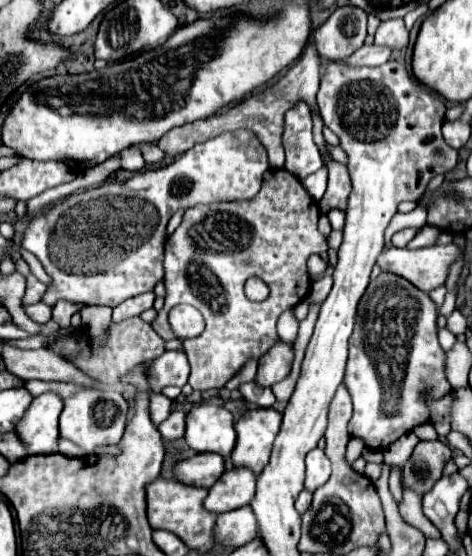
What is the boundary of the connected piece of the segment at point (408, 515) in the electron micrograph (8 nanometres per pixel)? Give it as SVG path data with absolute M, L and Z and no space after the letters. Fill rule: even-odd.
M404 487L404 501L400 505L400 513L410 525L418 527L426 537L440 537L438 529L422 513L422 497L414 493L410 487Z

